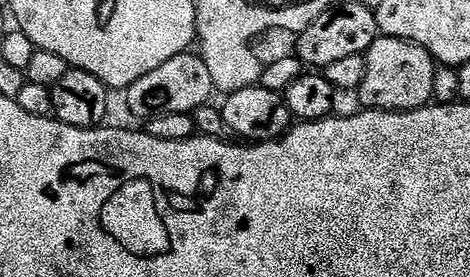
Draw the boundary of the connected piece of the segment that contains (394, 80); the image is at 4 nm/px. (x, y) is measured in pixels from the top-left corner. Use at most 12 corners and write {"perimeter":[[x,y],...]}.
{"perimeter":[[381,35],[364,54],[365,110],[433,100],[438,65],[421,45]]}

